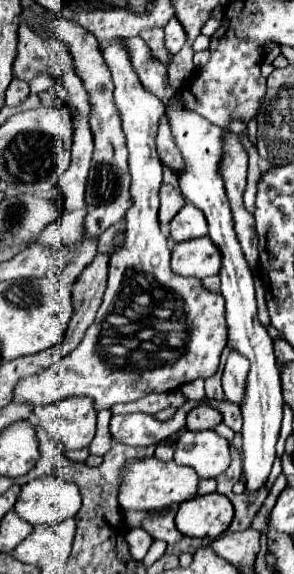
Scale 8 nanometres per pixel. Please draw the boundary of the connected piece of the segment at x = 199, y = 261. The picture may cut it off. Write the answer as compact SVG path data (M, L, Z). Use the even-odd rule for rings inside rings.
M208 236L186 240L182 244L172 246L172 260L170 266L180 276L194 276L194 278L206 278L214 276L220 270L220 252L210 242Z

